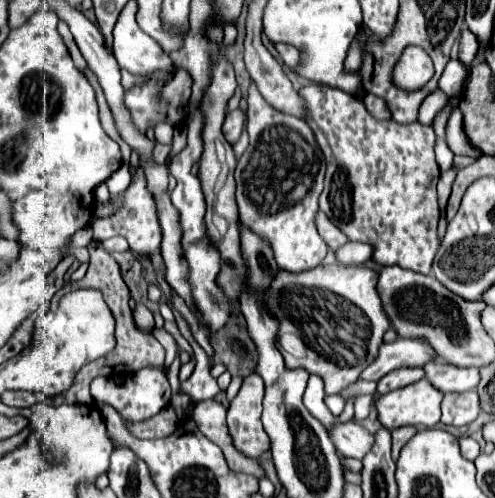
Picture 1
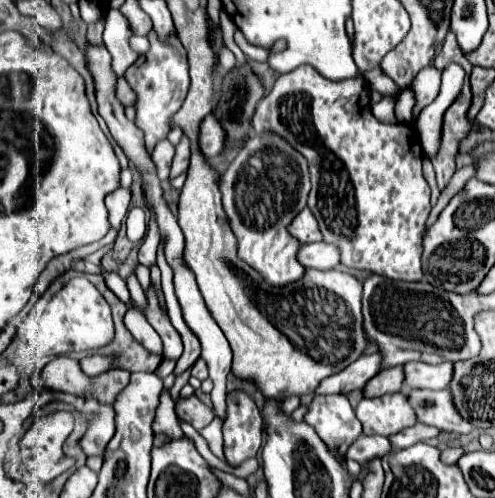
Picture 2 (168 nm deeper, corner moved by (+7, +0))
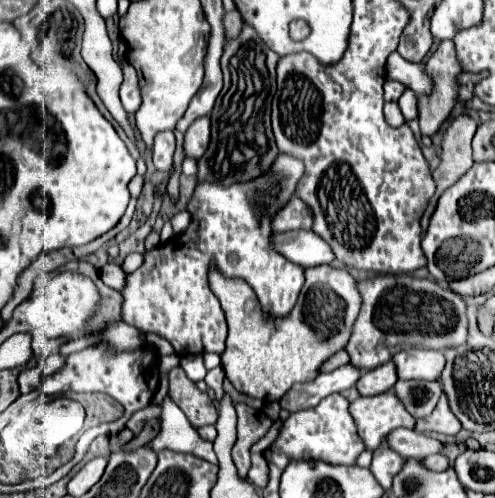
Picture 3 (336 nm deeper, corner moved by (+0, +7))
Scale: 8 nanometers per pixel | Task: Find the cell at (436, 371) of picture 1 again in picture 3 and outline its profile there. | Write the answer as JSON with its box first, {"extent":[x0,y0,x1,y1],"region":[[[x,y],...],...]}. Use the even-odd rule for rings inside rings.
{"extent":[392,348,444,380],"region":[[[408,348],[392,358],[400,380],[438,380],[444,370],[444,354],[440,350]]]}

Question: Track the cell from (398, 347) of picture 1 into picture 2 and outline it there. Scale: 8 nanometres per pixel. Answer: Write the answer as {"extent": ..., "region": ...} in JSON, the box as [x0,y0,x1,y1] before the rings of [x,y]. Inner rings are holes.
{"extent":[317,353,383,395],"region":[[[381,353],[359,357],[345,371],[321,381],[317,393],[329,395],[329,393],[349,393],[353,389],[363,389],[365,383],[381,371],[381,359],[383,359]]]}

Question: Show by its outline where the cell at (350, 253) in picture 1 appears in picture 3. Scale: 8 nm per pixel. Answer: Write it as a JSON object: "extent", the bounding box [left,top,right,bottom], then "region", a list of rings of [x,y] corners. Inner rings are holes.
{"extent":[270,230,334,268],"region":[[[312,230],[274,232],[270,242],[276,252],[280,252],[286,260],[292,260],[294,264],[300,264],[302,268],[330,264],[334,260],[328,244]]]}

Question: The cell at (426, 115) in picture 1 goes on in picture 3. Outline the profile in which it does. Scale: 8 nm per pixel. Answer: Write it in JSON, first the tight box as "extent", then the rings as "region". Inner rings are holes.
{"extent":[398,90,418,122],"region":[[[410,90],[404,92],[404,96],[398,100],[398,106],[400,106],[400,110],[402,110],[406,122],[408,122],[408,120],[414,120],[414,118],[418,116],[418,110],[416,110],[416,98],[414,98],[414,94],[412,94]]]}

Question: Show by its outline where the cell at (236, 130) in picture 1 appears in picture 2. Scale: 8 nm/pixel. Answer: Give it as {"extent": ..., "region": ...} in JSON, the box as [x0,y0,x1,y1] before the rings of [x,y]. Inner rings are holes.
{"extent":[199,113,225,159],"region":[[[209,113],[203,123],[201,123],[201,135],[199,135],[199,145],[201,145],[201,151],[207,159],[213,159],[217,157],[223,149],[225,149],[225,129],[221,127],[219,119]]]}

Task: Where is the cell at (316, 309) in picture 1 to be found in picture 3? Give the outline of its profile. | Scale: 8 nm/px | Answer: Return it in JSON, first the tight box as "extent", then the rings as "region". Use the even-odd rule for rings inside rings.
{"extent":[210,266,360,402],"region":[[[332,266],[306,268],[304,274],[304,290],[300,292],[290,316],[268,320],[260,312],[254,290],[244,280],[224,278],[216,268],[212,268],[210,288],[218,296],[228,322],[222,368],[232,386],[250,398],[276,402],[292,388],[292,384],[314,380],[322,362],[342,350],[350,338],[352,324],[360,310],[356,280],[346,270]]]}

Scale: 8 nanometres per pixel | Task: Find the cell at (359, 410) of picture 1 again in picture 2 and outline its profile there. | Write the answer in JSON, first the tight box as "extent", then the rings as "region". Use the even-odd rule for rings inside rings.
{"extent":[305,395,361,455],"region":[[[319,395],[311,401],[305,421],[315,427],[317,435],[329,449],[345,455],[347,447],[361,435],[361,421],[345,395]]]}

